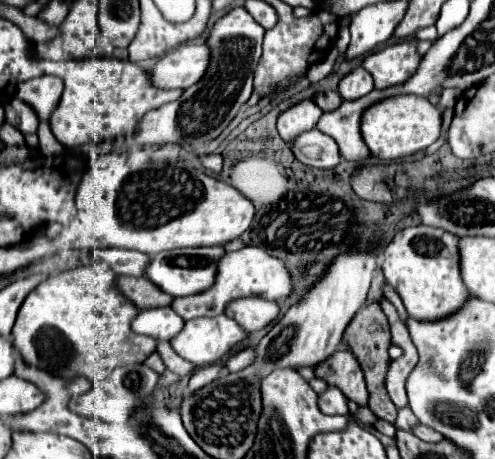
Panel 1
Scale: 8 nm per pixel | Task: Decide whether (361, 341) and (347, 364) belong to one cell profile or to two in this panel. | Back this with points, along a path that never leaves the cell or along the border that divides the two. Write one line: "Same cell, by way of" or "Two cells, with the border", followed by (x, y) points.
Two cells, with the border (346, 347), (358, 359), (366, 379), (369, 392), (366, 409)

